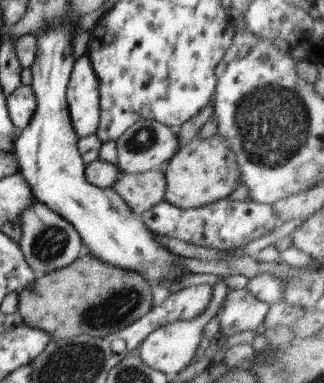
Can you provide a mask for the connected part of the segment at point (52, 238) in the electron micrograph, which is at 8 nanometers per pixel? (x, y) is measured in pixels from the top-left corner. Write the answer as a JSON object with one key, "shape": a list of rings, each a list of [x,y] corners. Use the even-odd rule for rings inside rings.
{"shape":[[[36,199],[32,201],[32,205],[26,211],[22,211],[20,227],[22,233],[18,244],[28,267],[34,271],[36,279],[44,277],[54,269],[70,265],[74,259],[78,259],[78,253],[84,245],[78,231],[66,219],[62,219],[58,213],[54,213],[52,209],[48,209],[44,203],[36,201]]]}

